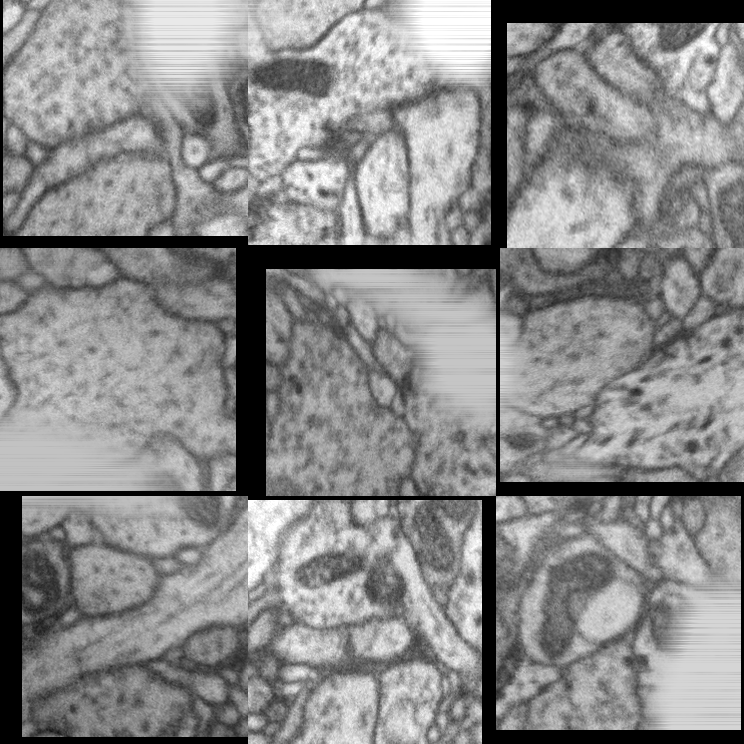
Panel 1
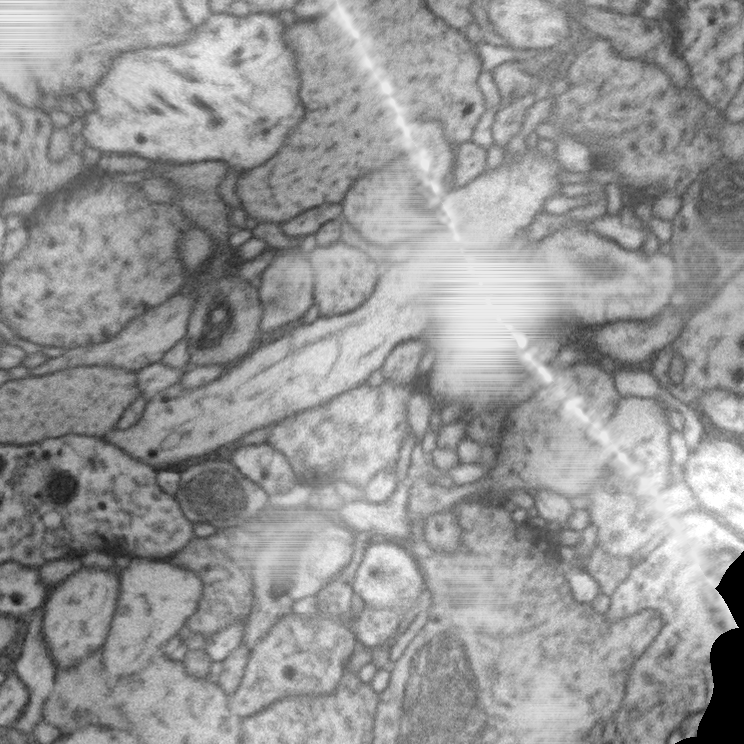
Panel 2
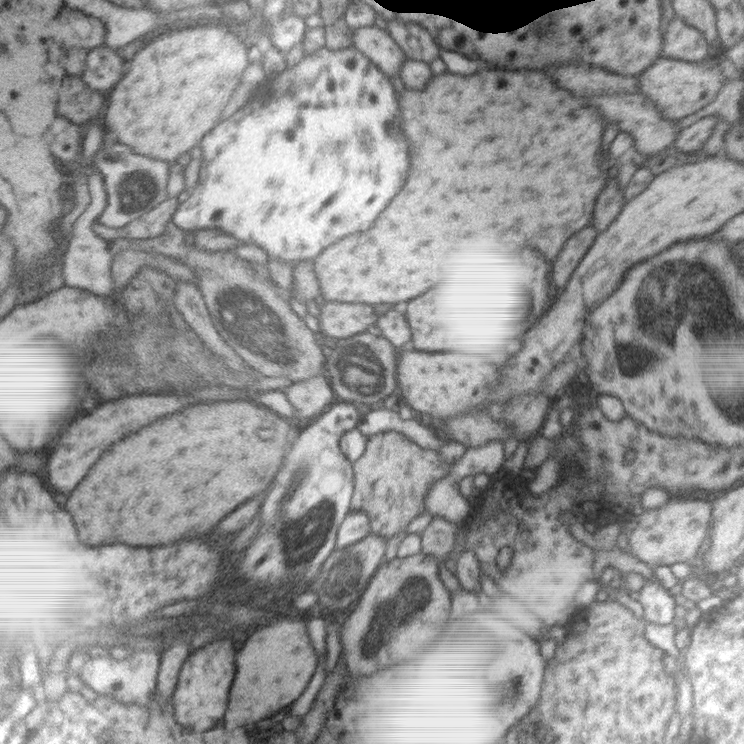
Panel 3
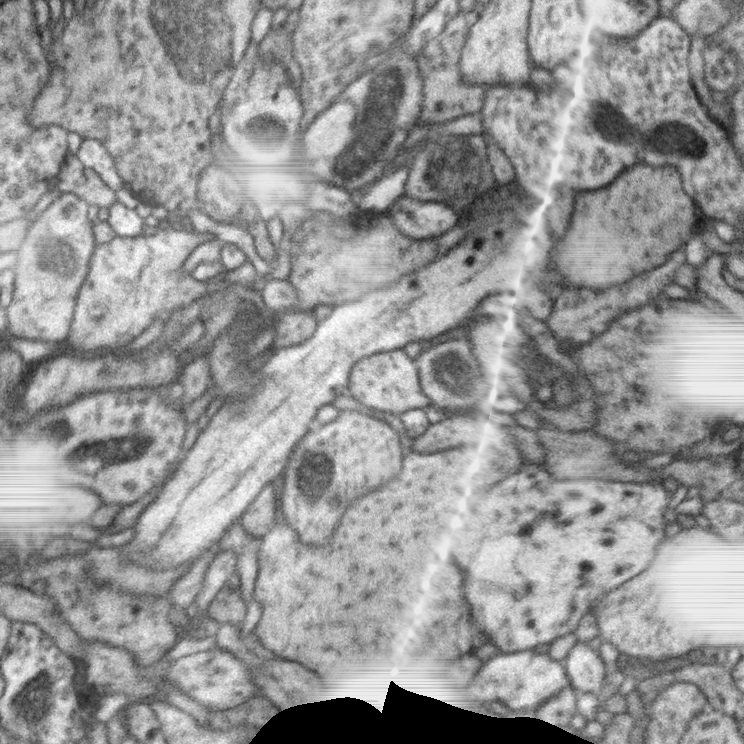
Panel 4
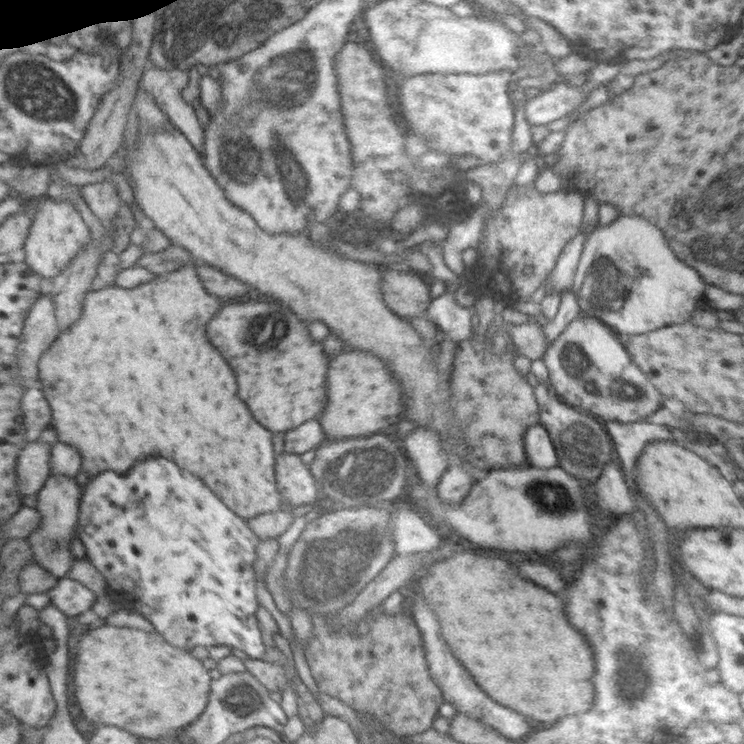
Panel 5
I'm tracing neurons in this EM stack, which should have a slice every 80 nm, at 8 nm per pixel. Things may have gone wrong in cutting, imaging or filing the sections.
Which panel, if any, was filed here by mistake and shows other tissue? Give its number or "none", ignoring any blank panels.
none

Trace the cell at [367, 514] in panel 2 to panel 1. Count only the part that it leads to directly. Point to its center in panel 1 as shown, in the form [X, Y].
[680, 557]

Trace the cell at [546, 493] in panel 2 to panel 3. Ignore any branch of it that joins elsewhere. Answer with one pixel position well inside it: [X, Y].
[658, 606]

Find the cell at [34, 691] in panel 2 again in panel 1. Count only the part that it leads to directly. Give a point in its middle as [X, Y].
[352, 235]

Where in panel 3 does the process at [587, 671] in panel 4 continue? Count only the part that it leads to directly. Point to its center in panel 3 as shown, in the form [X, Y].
[286, 35]

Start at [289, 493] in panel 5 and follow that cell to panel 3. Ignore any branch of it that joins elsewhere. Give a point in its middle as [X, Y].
[343, 320]

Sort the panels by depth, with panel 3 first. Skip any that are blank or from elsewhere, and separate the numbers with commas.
3, 5, 1, 4, 2

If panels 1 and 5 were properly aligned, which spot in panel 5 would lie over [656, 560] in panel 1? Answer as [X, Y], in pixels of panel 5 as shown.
[560, 307]

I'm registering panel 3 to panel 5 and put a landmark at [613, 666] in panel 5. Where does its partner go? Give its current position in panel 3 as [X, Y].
[125, 565]

